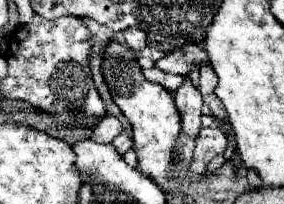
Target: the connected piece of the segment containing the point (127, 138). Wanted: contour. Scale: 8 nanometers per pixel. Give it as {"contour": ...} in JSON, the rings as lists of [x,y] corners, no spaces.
{"contour":[[[125,129],[121,135],[117,135],[113,139],[113,145],[117,147],[119,155],[123,155],[125,151],[129,151],[133,147],[133,129]]]}

